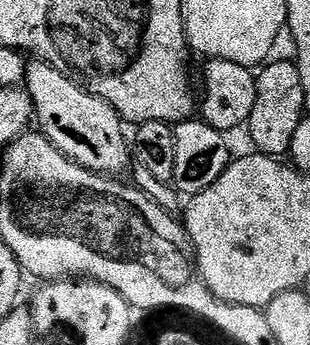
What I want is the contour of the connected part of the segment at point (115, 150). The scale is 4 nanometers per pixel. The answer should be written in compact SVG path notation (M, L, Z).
M37 59L27 64L24 87L32 99L34 119L37 125L40 125L41 134L45 135L67 159L86 169L97 171L99 175L123 176L123 171L128 167L128 159L130 163L130 139L129 136L128 139L124 136L124 120L109 103L102 101L102 97L90 94L85 87L79 87L73 79L66 77L48 63Z

